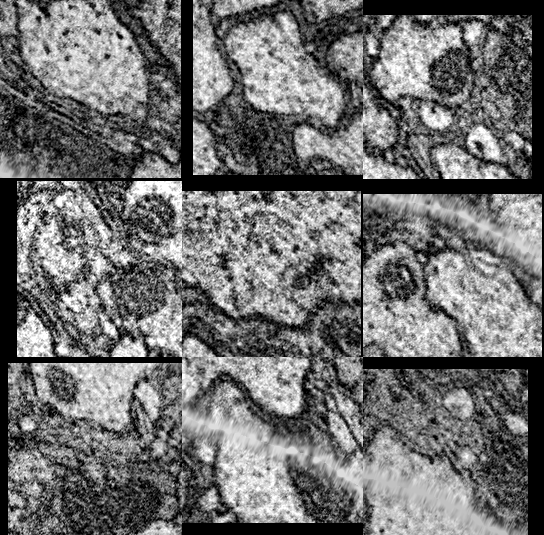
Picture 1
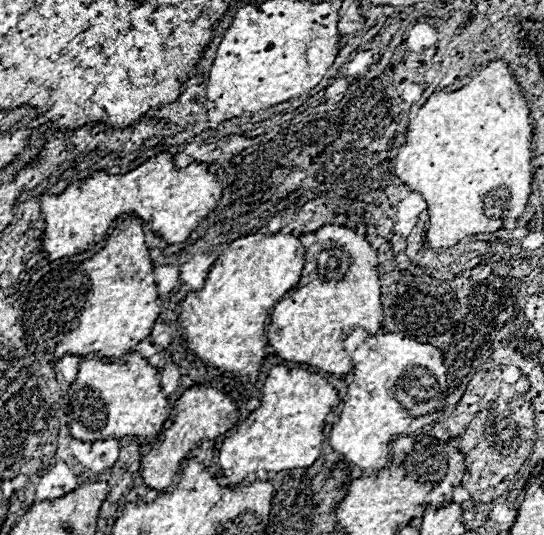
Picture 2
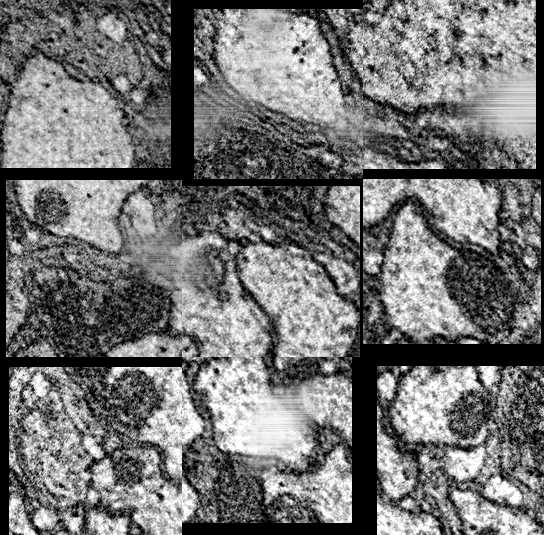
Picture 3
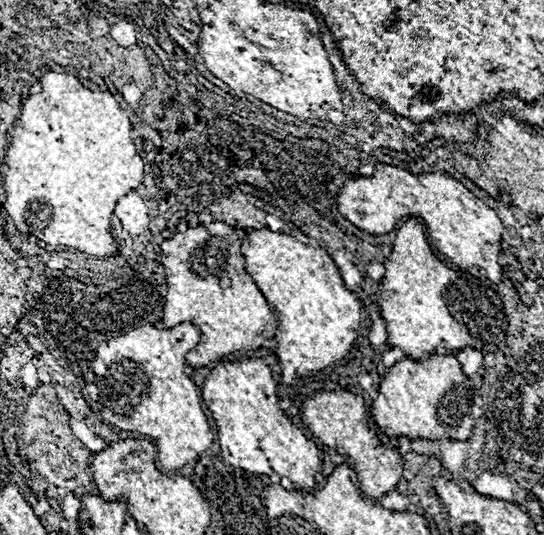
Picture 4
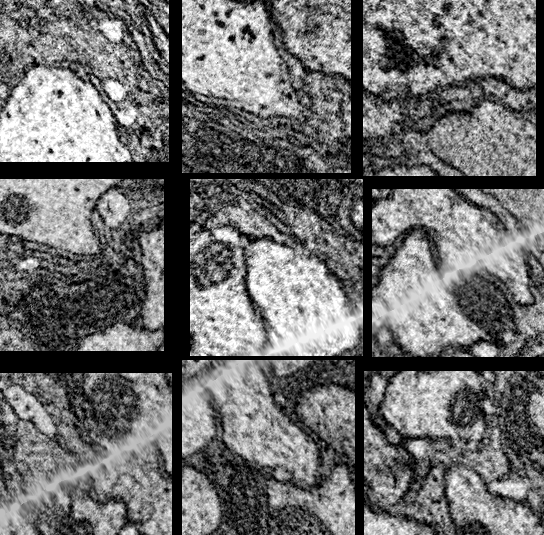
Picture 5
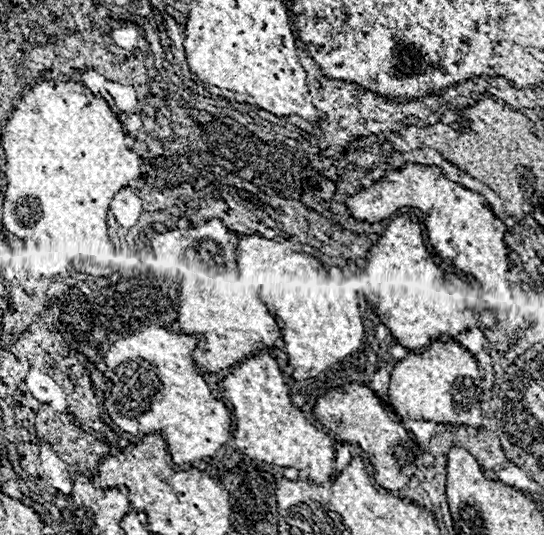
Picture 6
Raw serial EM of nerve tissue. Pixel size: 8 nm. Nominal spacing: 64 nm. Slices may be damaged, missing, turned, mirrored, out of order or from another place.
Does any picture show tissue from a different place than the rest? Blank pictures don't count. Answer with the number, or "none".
none

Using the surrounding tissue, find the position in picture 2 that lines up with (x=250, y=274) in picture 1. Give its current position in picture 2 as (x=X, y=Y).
(x=101, y=86)

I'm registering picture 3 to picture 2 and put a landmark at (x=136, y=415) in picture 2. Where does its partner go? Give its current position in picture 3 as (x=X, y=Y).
(x=421, y=424)

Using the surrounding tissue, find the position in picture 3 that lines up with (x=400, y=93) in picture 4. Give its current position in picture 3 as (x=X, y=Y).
(x=383, y=78)

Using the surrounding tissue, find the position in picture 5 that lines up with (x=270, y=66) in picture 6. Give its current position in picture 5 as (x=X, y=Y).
(x=252, y=71)

